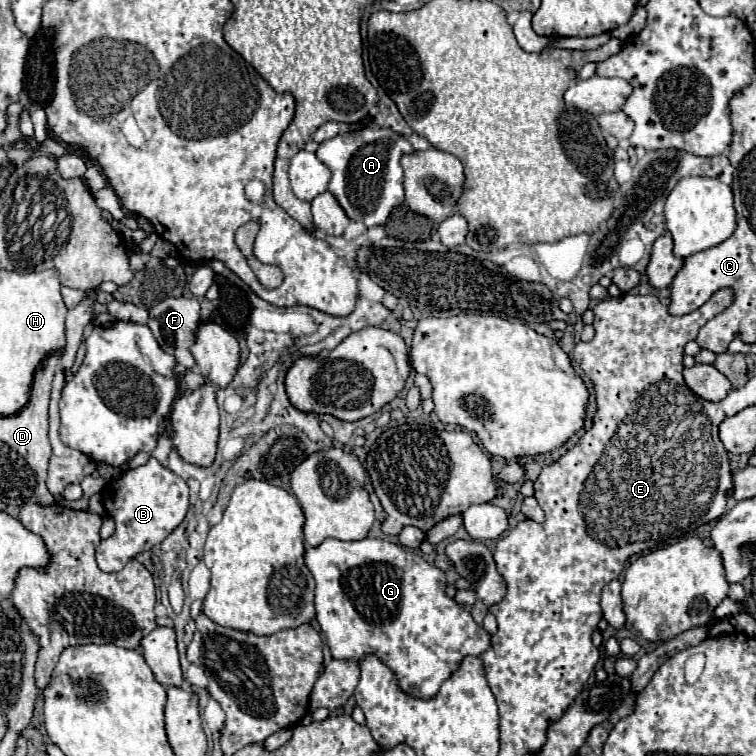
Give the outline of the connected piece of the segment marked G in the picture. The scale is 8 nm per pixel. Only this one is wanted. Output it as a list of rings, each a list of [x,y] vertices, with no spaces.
[[[369,537],[349,543],[325,539],[319,547],[307,547],[305,563],[317,581],[317,621],[327,637],[333,659],[361,661],[367,655],[377,655],[393,671],[399,689],[411,697],[433,699],[441,683],[457,671],[465,657],[481,655],[491,645],[489,633],[473,621],[471,613],[445,595],[445,573],[407,547]]]

